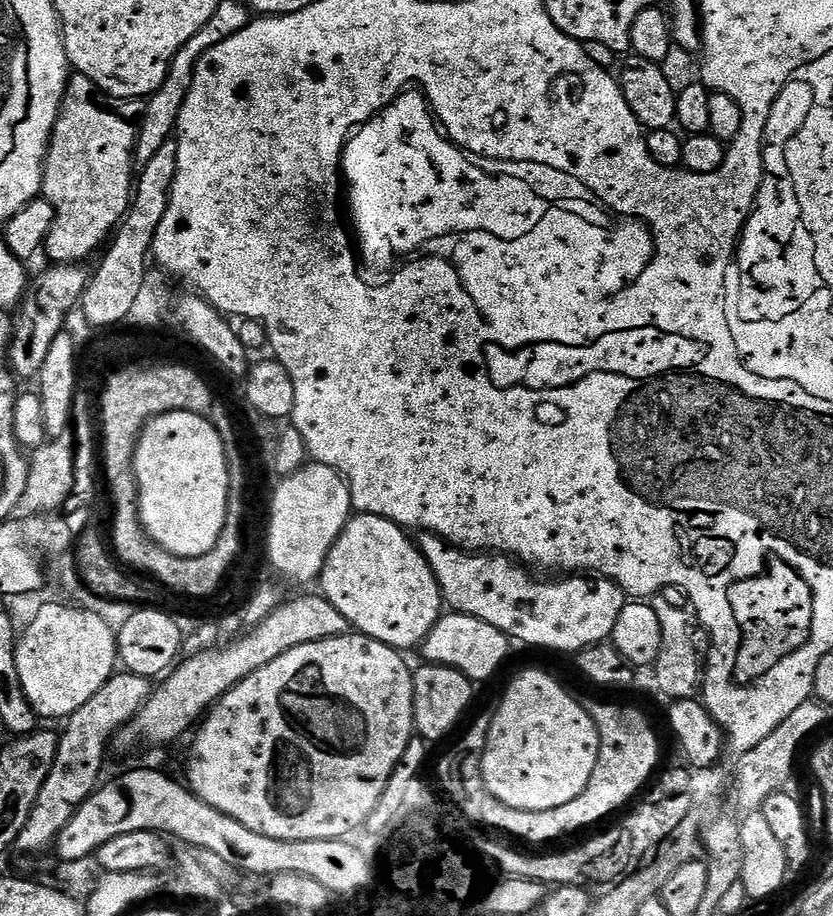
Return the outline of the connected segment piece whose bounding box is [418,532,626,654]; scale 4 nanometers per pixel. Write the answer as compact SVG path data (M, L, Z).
M432 532L419 533L418 547L439 582L445 605L453 613L490 622L490 626L494 626L494 630L502 630L502 634L508 637L509 641L516 643L517 640L518 643L529 644L532 648L545 648L548 652L579 654L586 648L605 643L611 637L614 622L618 622L618 614L622 614L626 603L623 590L613 580L589 578L584 574L572 574L567 578L535 580L531 576L533 573L527 567L517 563L513 557L503 554L465 552L462 548L451 547L448 541Z

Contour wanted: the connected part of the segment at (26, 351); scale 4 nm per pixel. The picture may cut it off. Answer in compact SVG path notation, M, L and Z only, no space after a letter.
M57 264L49 267L49 272L40 280L40 285L35 285L36 304L31 302L23 305L18 319L14 324L14 335L8 349L10 367L17 377L39 377L42 366L46 362L46 354L57 336L65 331L64 319L81 303L81 297L88 288L89 273L83 272L83 267L74 264Z

